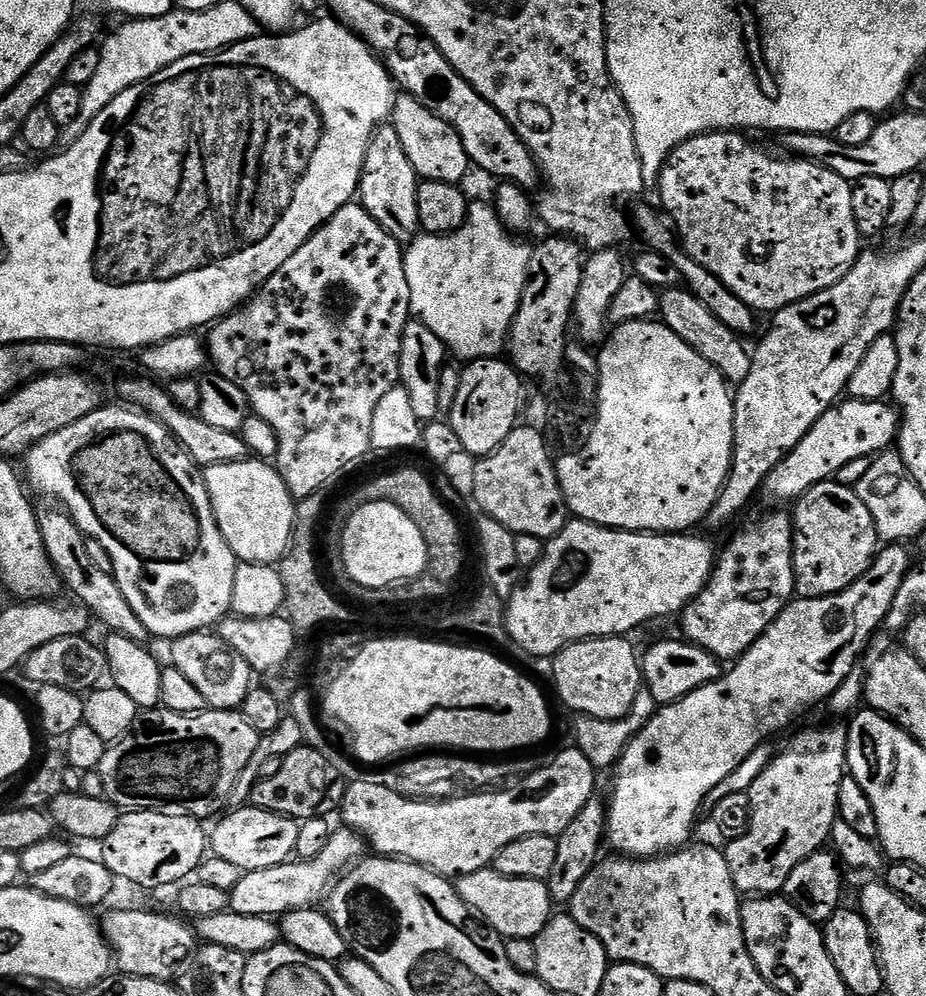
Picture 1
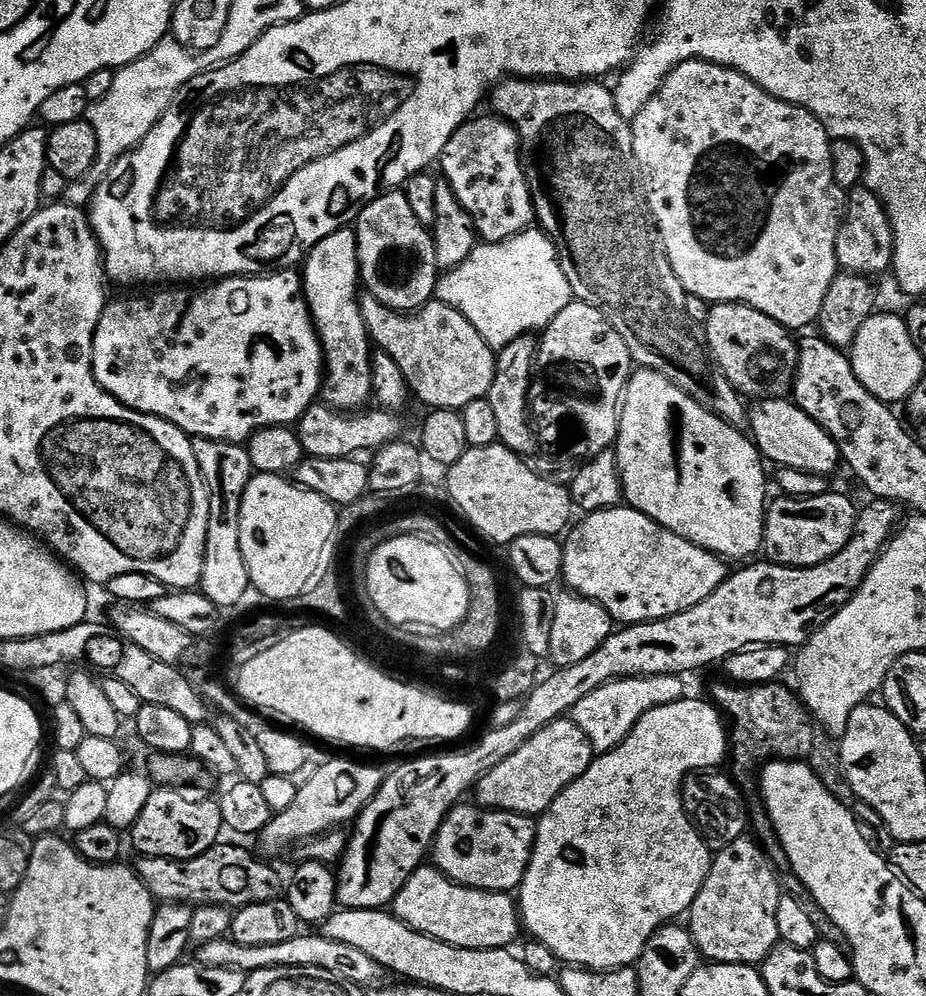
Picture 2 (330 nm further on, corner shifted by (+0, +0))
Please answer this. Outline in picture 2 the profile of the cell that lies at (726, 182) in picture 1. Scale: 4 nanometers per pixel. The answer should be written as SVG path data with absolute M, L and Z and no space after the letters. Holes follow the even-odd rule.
M687 60L672 70L654 98L650 98L646 106L642 106L640 113L630 123L634 154L640 167L640 175L644 177L644 186L648 189L648 205L662 234L670 266L674 266L674 274L678 274L678 282L682 282L684 291L689 296L708 301L709 305L745 304L754 310L762 310L762 314L774 318L774 322L789 330L808 328L811 324L813 327L819 321L826 290L830 290L830 282L834 282L838 271L838 234L840 227L844 225L844 214L848 207L845 189L834 182L834 166L830 158L833 139L822 126L822 122L818 122L818 118L814 118L814 114L806 109L774 98L738 70L705 60Z

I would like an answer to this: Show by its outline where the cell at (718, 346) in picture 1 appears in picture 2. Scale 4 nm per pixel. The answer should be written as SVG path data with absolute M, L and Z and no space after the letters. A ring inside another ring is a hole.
M764 398L753 404L756 405L751 405L748 414L750 436L769 465L806 470L827 477L833 475L836 467L841 467L840 451L834 438L830 438L830 434L826 434L826 430L822 430L822 426L818 426L818 422L814 422L810 414L803 412L791 399Z

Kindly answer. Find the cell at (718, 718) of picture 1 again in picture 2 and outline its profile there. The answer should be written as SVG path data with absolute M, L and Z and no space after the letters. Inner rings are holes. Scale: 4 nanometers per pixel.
M685 698L642 714L630 735L614 750L599 753L586 774L566 786L566 790L562 790L562 794L558 794L558 798L554 798L552 805L539 817L536 824L536 844L532 847L532 861L528 864L524 880L518 889L518 907L523 931L529 932L533 941L548 947L561 965L589 968L595 972L633 967L640 959L648 939L664 925L683 917L691 908L694 898L698 898L698 890L702 890L702 882L706 882L706 874L712 865L713 853L688 818L682 789L689 776L701 770L719 769L720 763L723 760L725 763L730 756L730 732L726 727L725 717L719 708L707 699L704 700Z

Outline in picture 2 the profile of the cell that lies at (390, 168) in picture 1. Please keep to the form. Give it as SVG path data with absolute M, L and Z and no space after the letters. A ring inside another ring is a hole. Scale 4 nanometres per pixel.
M388 190L368 201L354 221L354 231L360 250L360 276L367 295L378 298L378 302L390 306L395 312L406 313L417 312L422 305L435 297L436 286L442 275L436 242L432 238L429 225L414 218L414 210L410 210L410 202L403 190Z

